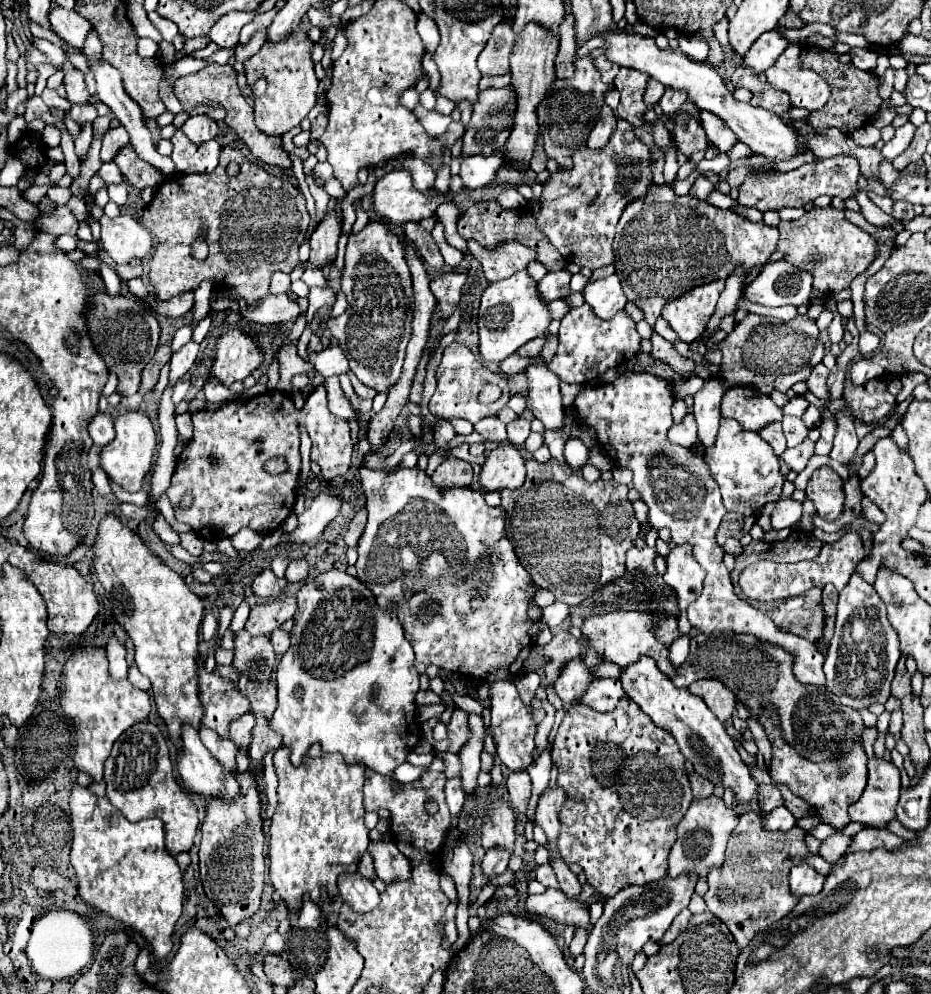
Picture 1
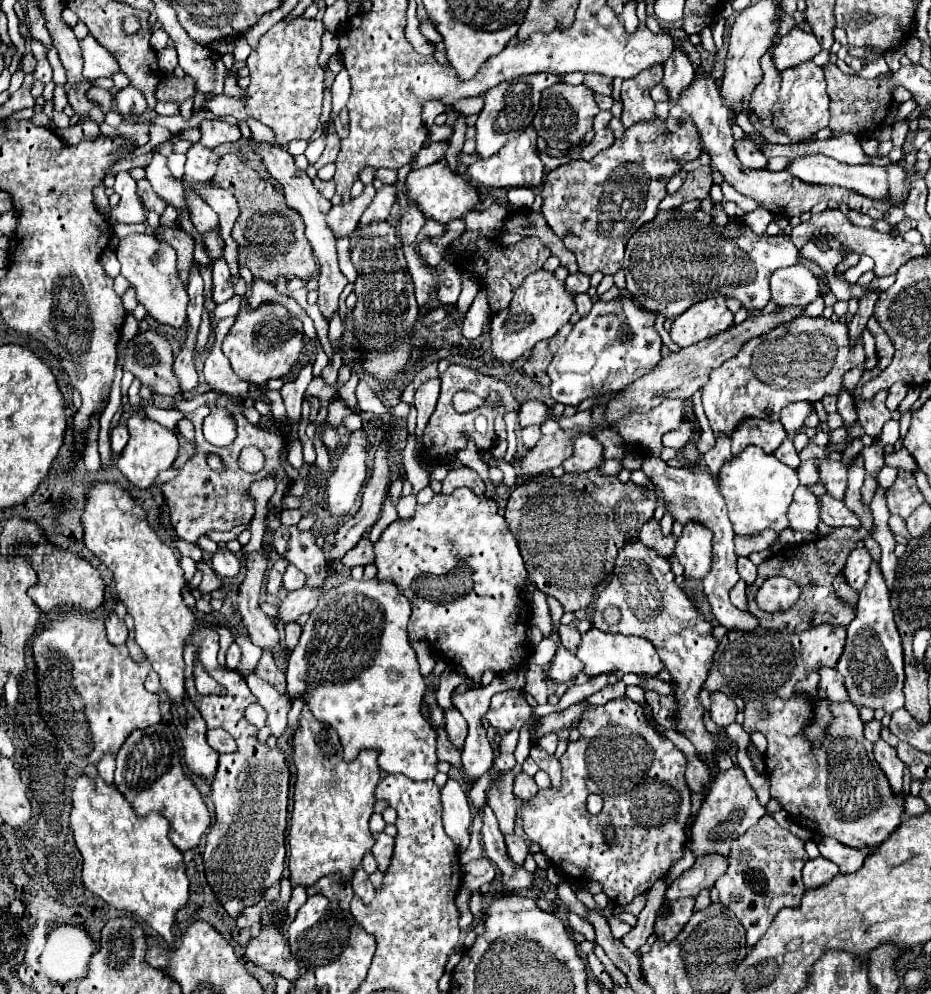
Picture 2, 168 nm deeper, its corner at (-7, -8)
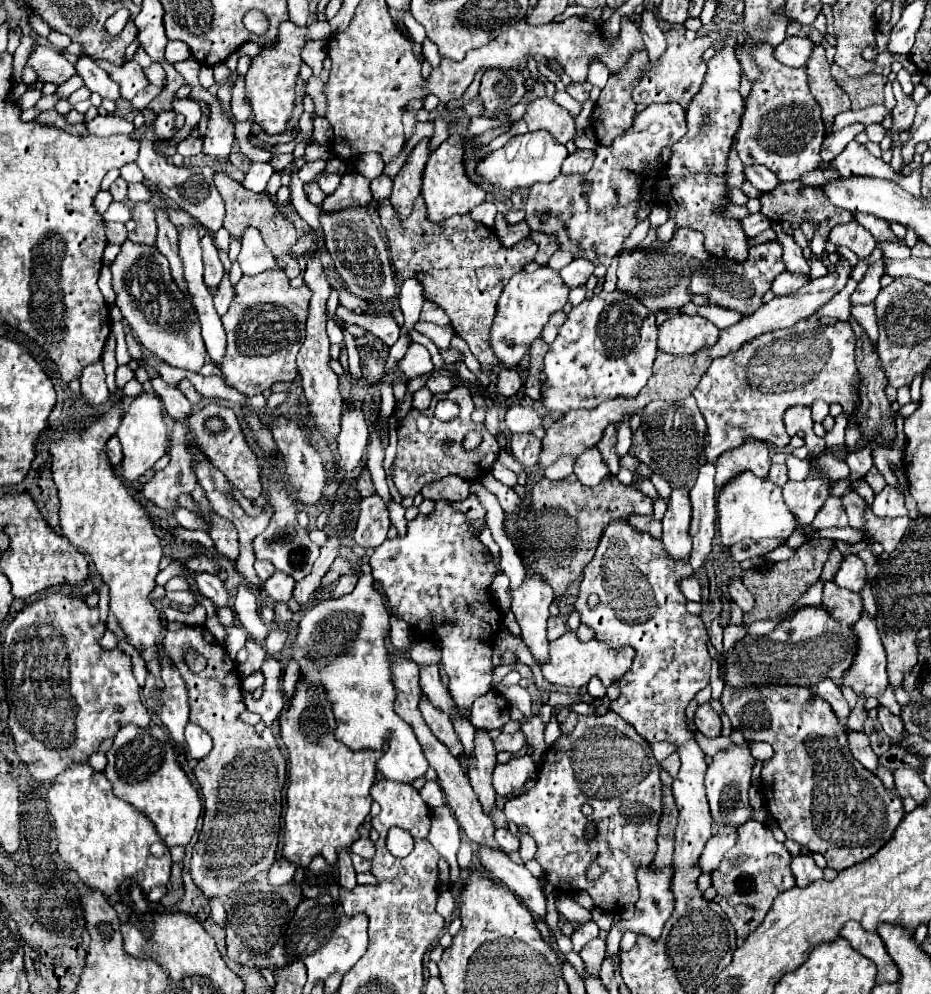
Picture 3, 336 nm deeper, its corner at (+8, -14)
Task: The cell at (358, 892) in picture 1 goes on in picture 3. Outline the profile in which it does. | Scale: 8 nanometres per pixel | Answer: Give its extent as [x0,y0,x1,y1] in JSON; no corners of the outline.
[337,850,357,890]

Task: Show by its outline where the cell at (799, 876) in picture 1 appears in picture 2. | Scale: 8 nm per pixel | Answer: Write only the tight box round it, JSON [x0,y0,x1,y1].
[802,856,838,888]

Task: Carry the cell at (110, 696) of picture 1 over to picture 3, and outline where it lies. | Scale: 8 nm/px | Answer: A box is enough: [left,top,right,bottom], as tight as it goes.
[3,592,151,780]

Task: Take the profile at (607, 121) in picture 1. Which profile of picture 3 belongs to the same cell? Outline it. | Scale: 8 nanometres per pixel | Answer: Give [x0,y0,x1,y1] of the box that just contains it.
[561,150,595,174]

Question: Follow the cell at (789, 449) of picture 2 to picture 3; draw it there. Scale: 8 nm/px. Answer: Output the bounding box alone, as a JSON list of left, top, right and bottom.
[769,464,787,486]

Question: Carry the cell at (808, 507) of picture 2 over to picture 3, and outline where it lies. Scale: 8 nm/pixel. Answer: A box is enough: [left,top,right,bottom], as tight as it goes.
[783,468,831,526]

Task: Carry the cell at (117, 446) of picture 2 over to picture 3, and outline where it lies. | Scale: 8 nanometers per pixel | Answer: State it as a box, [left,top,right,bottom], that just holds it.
[105,436,123,466]

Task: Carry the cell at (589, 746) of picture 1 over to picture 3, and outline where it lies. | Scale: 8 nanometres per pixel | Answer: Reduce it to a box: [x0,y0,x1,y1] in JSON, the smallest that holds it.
[505,710,663,912]

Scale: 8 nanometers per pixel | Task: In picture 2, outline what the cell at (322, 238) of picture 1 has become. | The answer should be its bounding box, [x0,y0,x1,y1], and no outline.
[326,184,376,236]

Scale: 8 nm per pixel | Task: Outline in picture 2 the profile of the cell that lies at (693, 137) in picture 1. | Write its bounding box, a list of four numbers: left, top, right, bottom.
[540,104,700,274]

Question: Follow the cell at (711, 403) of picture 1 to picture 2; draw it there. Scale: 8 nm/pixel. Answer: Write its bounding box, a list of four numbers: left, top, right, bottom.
[704,434,732,476]

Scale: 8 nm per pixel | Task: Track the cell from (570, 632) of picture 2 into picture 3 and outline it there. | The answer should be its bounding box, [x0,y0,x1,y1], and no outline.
[547,616,567,640]

